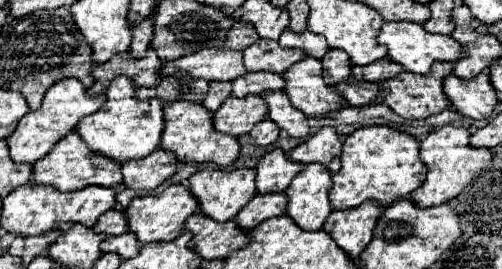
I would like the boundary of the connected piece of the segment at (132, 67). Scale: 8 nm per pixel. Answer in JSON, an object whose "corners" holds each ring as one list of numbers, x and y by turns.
{"corners":[[153,48,147,50,147,54,139,60,135,58,127,58,123,54,115,54,111,60,107,60,105,64,97,64,93,68,93,86,87,90,87,94,103,94,109,86,109,82,123,74,129,80,133,80,135,86,157,86,159,84,159,56,155,54]]}

